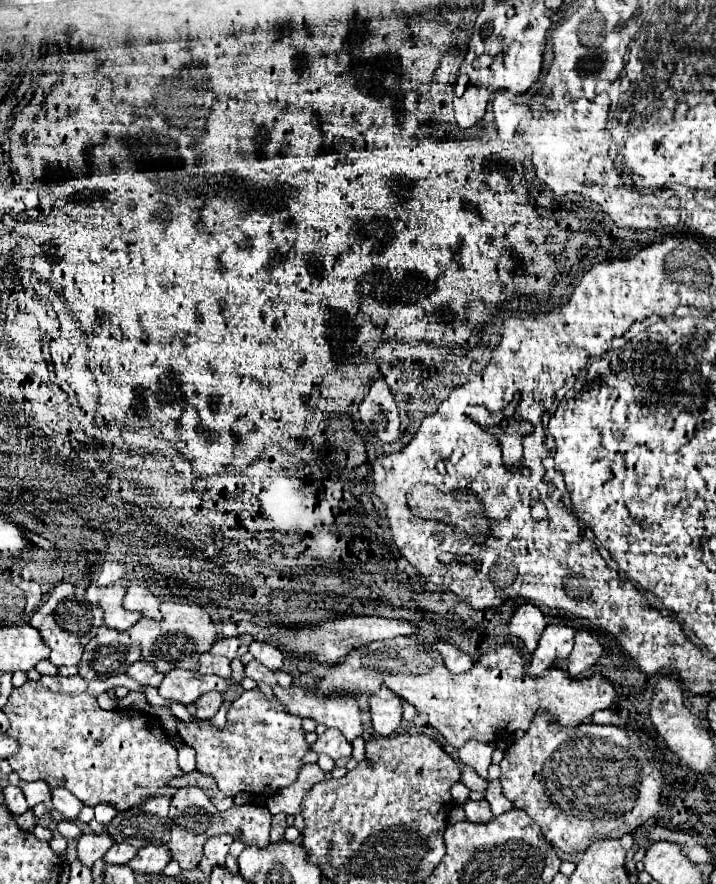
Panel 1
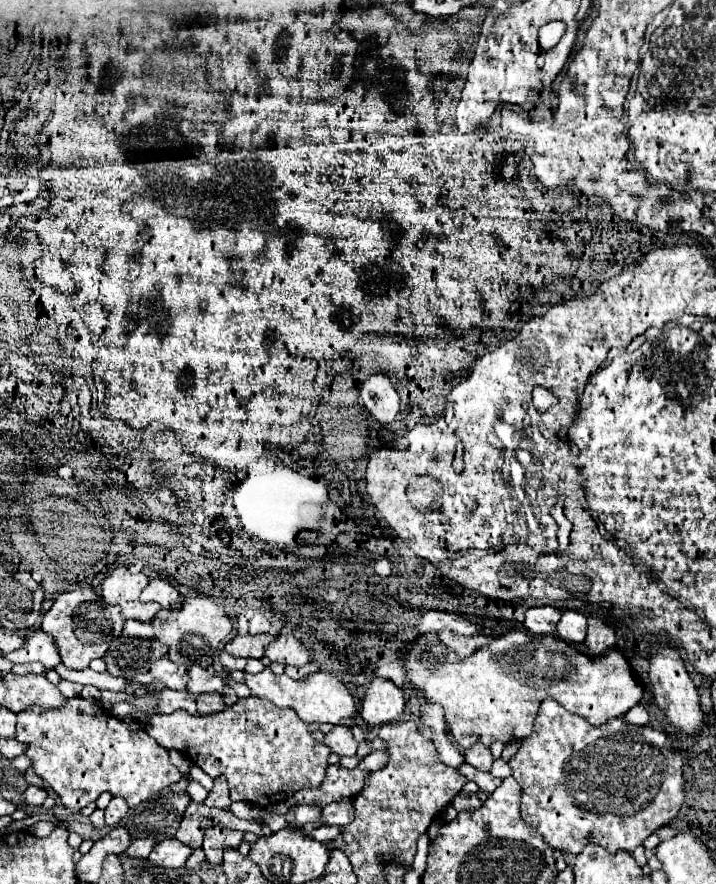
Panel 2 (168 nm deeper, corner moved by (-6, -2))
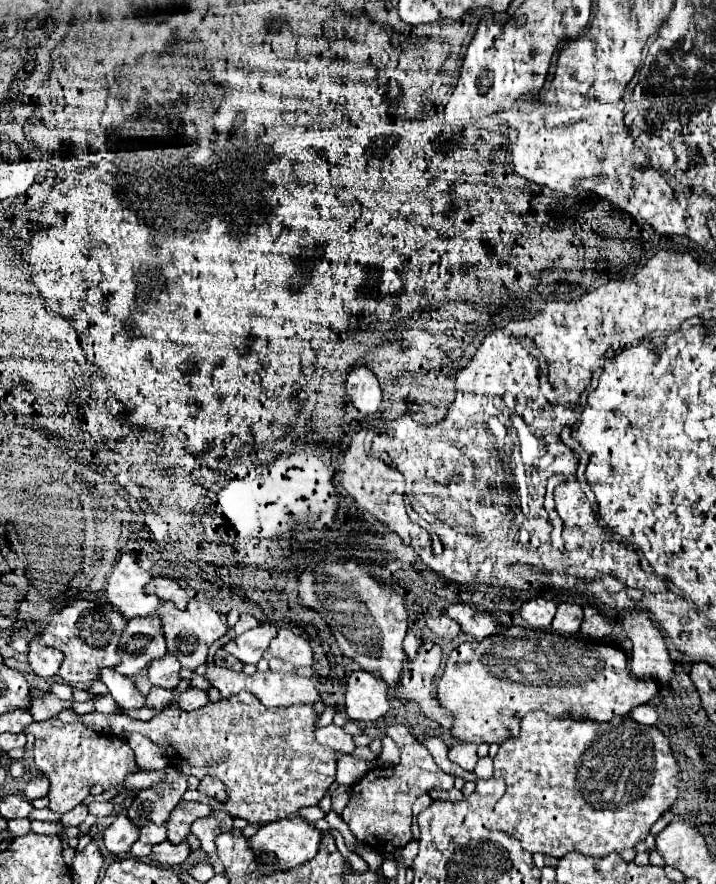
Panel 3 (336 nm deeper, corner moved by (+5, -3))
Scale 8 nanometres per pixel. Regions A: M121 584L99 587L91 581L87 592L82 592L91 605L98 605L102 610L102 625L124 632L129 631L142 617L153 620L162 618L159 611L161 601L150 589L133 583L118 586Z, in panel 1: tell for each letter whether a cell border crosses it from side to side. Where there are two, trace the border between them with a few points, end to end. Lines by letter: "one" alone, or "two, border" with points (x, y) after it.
A: two, border (127, 584), (122, 605), (127, 610), (135, 610), (142, 616)

